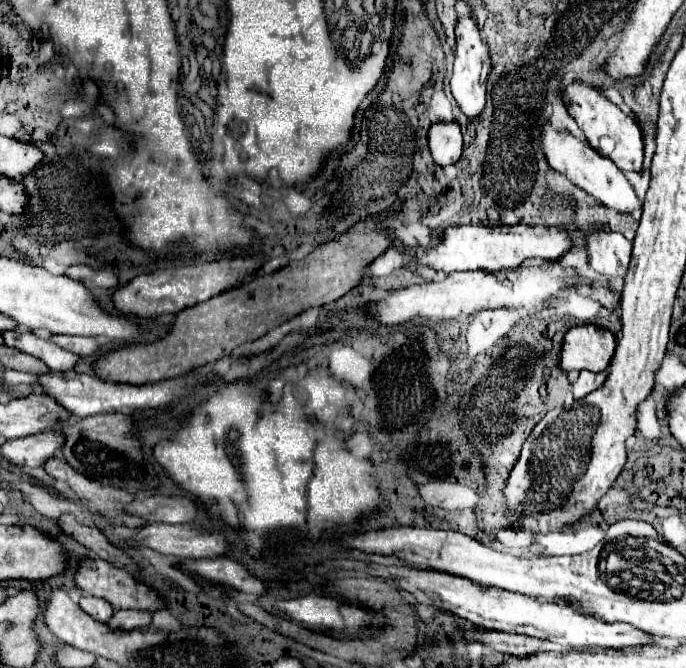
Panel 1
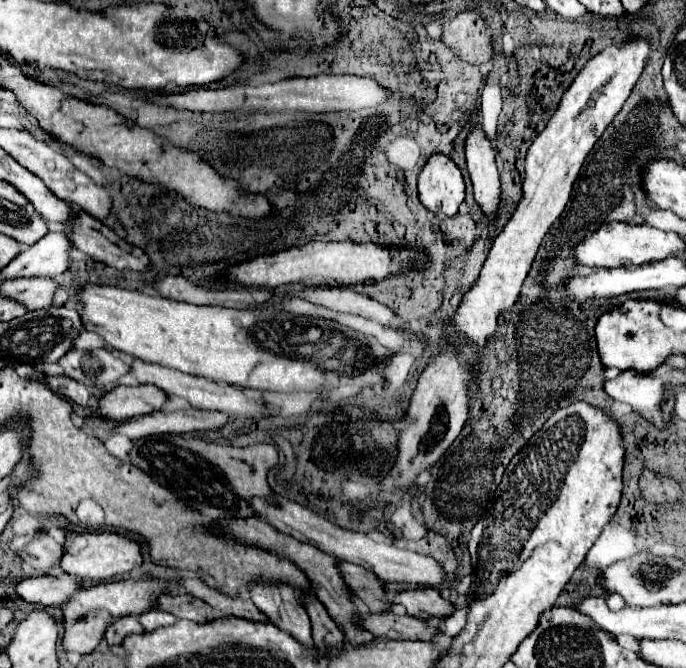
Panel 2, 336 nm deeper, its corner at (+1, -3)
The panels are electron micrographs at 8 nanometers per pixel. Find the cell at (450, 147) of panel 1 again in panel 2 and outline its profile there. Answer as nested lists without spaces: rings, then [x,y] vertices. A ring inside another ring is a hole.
[[[435,153],[419,173],[419,201],[437,215],[455,215],[465,199],[465,183],[451,157]]]

